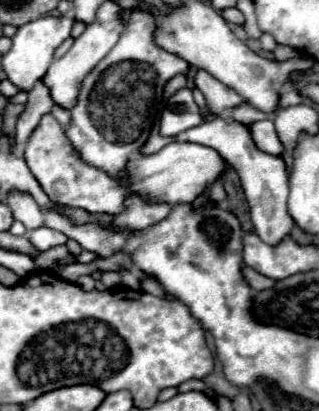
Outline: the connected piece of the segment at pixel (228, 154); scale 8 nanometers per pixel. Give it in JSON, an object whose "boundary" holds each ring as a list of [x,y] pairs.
{"boundary":[[[213,119],[209,123],[201,123],[199,127],[193,127],[189,131],[183,131],[177,135],[179,141],[191,141],[199,145],[209,145],[225,157],[227,163],[231,163],[241,179],[241,187],[245,193],[245,199],[249,203],[251,221],[255,227],[255,233],[261,237],[261,241],[269,245],[279,245],[285,237],[291,235],[293,221],[287,213],[287,199],[289,199],[289,183],[285,173],[285,163],[277,155],[263,153],[255,147],[255,143],[249,137],[249,131],[245,125],[233,121],[233,119]]]}

